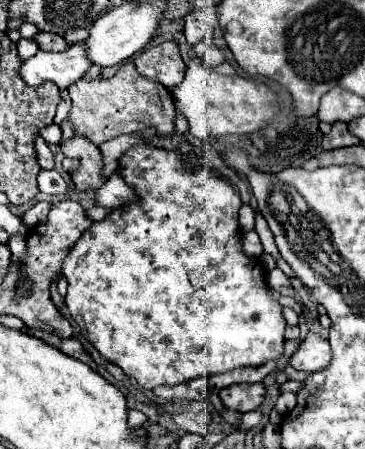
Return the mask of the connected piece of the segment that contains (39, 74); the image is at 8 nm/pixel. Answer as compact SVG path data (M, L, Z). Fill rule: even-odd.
M78 43L62 53L38 51L34 57L22 63L20 77L28 87L40 87L42 83L50 81L62 91L82 79L88 67L90 63L84 59L84 51L80 51Z

